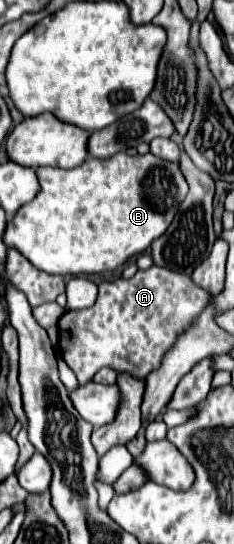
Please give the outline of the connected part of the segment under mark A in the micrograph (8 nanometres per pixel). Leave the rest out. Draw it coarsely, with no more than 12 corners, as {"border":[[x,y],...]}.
{"border":[[151,266],[99,284],[59,320],[79,384],[147,378],[213,304]]}

